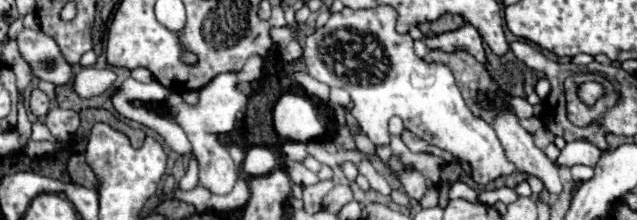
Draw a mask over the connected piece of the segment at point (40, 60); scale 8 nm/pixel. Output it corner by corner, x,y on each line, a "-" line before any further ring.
24,29
16,41
20,55
30,65
32,77
48,81
54,87
74,81
72,65
64,59
58,43
42,29

